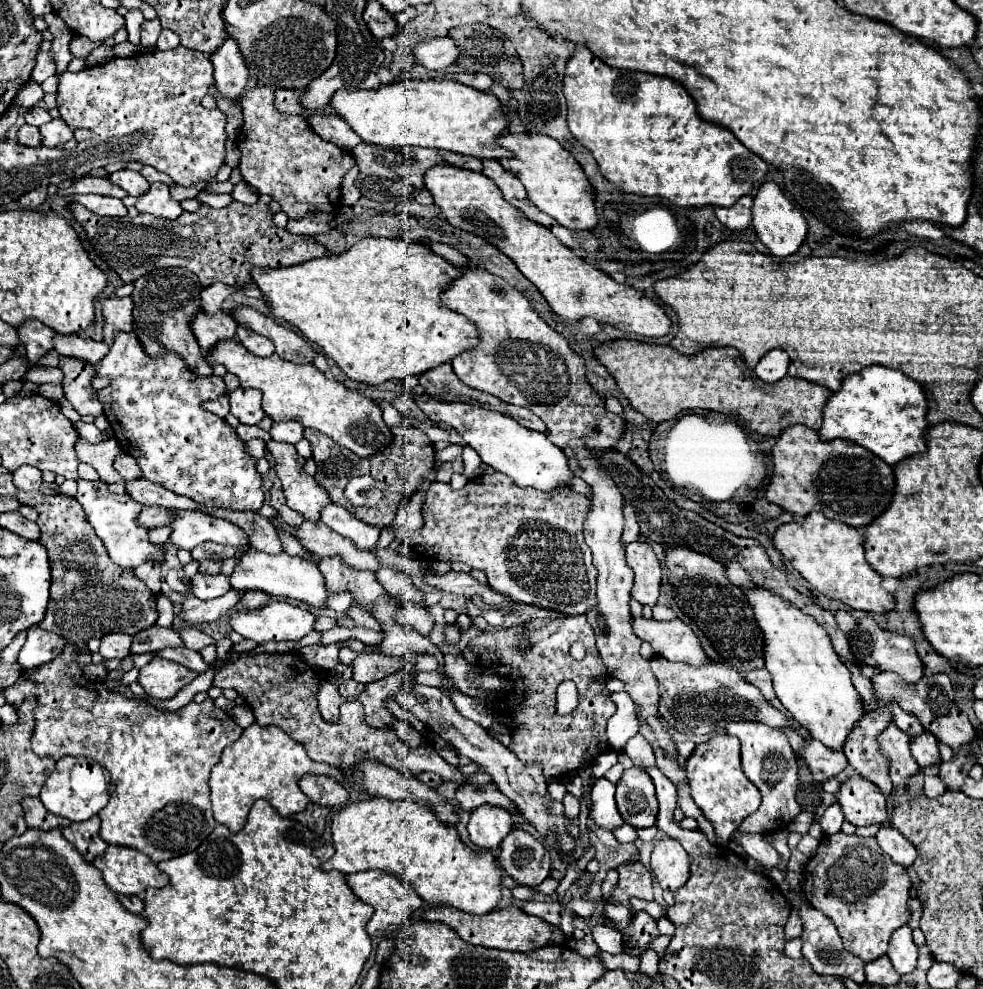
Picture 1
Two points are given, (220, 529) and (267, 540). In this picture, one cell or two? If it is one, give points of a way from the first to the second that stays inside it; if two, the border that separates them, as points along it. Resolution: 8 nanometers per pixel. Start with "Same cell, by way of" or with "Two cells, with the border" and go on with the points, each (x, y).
Two cells, with the border (209, 513), (216, 516), (216, 518), (232, 521), (241, 529), (246, 530), (250, 534), (252, 548)

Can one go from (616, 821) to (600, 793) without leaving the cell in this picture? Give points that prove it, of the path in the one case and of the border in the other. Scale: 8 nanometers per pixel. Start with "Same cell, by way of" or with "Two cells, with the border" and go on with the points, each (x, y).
Same cell, by way of (606, 809)

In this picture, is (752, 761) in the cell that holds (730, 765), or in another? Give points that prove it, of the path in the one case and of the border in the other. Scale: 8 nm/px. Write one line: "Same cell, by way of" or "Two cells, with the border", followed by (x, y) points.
Two cells, with the border (725, 733), (739, 739), (740, 760), (743, 771), (747, 779), (755, 785), (762, 795), (759, 810), (749, 815), (741, 823), (738, 830)

